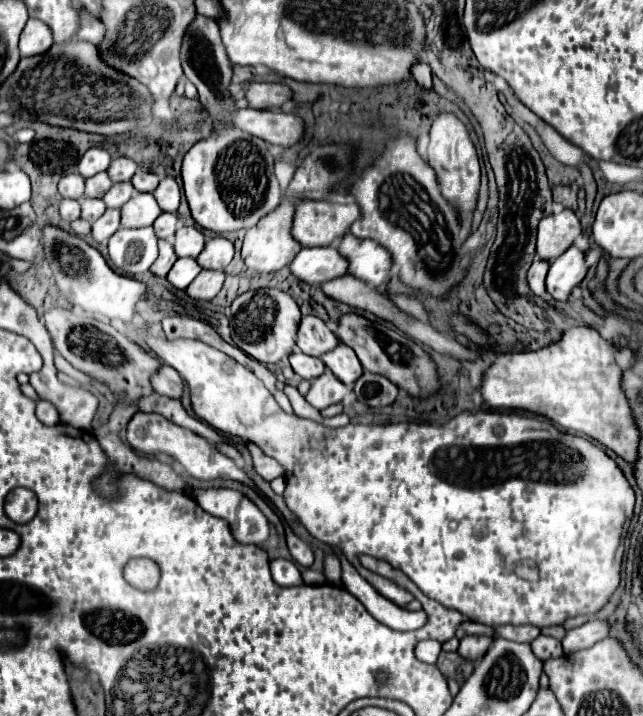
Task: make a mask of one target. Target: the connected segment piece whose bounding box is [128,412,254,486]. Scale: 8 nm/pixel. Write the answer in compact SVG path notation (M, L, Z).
M136 412L132 416L132 420L128 422L128 444L146 456L156 456L156 454L166 454L174 460L178 460L184 470L188 474L192 474L194 478L200 480L214 480L214 478L232 478L238 482L244 482L248 486L254 486L254 482L246 476L246 472L242 468L238 468L234 464L234 460L230 460L228 456L224 456L214 444L210 444L208 440L204 440L202 436L194 434L192 430L180 428L178 424L166 420L160 414L146 414L146 412Z

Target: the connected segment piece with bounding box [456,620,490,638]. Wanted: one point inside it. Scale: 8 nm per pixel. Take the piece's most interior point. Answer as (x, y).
(468, 627)

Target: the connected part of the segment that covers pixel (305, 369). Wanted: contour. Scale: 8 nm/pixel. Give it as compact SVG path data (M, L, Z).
M300 350L290 356L290 364L292 364L294 372L296 372L298 376L302 376L304 380L312 380L312 378L320 376L320 374L324 372L324 368L326 368L320 358L306 356L306 354L300 352Z

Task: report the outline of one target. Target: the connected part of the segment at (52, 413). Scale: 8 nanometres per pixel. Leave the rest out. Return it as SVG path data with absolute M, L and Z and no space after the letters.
M40 400L40 402L38 402L36 416L38 416L38 420L44 422L46 426L56 426L56 424L60 422L56 408L54 408L50 402L46 402L46 400Z

